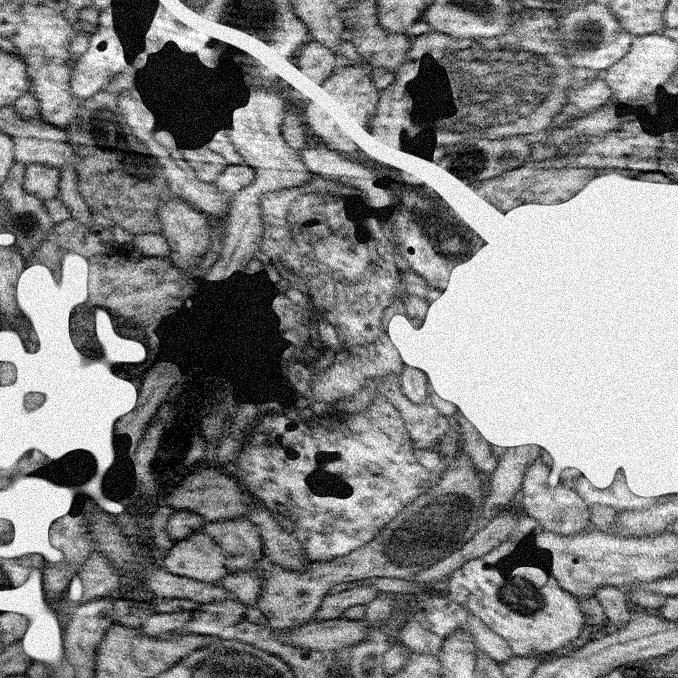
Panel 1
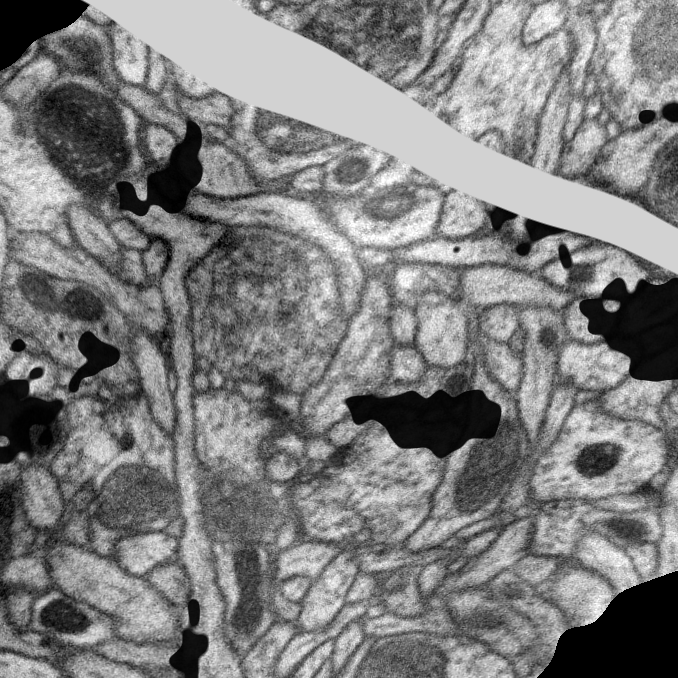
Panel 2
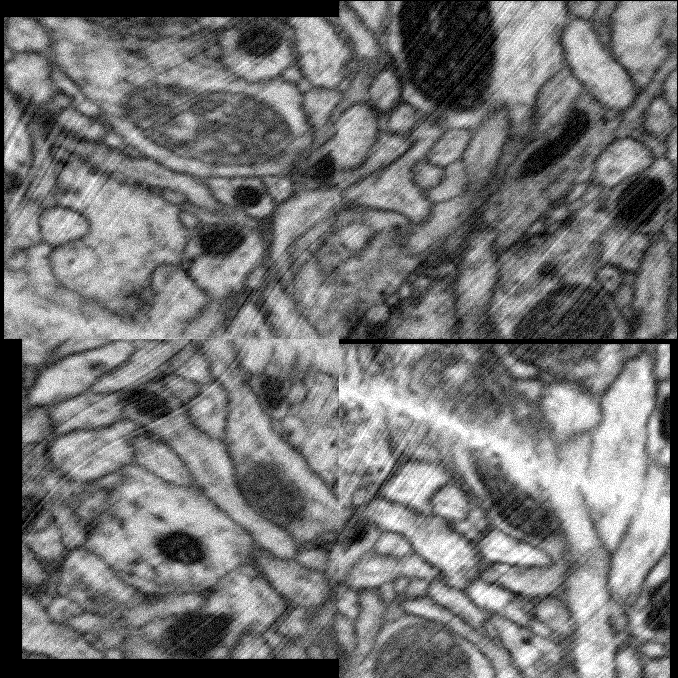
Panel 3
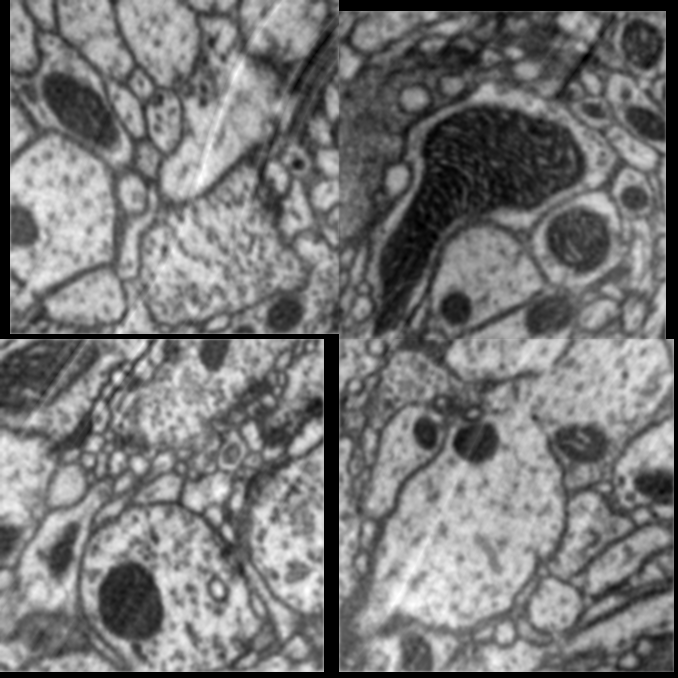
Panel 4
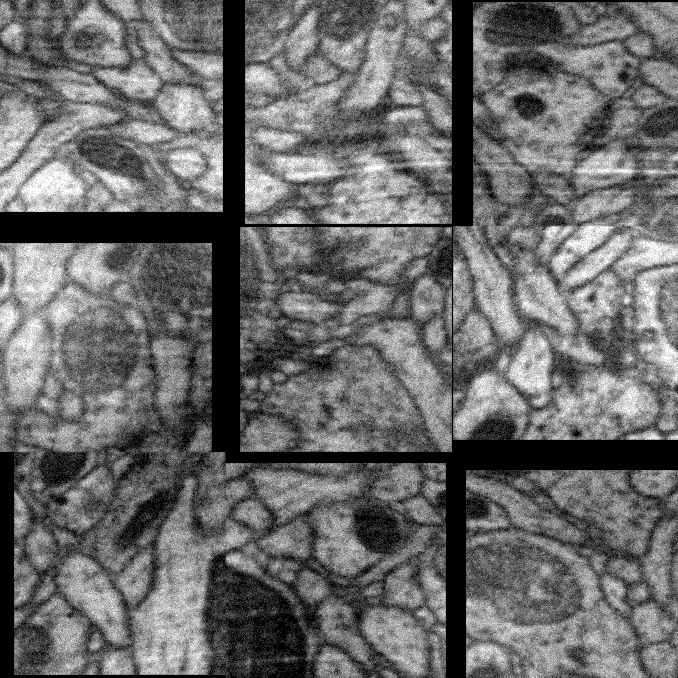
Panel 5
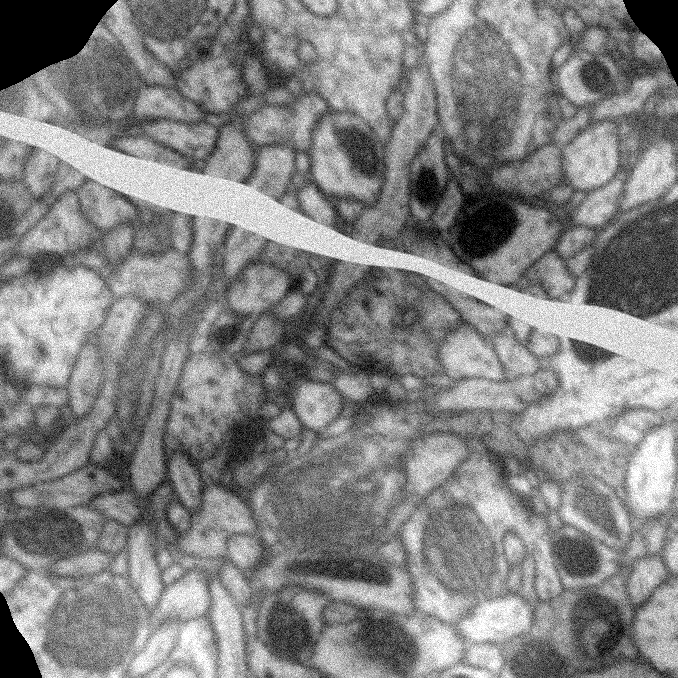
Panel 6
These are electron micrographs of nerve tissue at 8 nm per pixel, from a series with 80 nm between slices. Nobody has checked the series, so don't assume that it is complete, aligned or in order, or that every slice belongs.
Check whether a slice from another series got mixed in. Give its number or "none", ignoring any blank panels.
4

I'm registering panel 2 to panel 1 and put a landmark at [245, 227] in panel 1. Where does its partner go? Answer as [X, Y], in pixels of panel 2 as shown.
[181, 327]

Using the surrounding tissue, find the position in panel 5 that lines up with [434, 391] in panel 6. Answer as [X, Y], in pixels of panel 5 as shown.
[252, 388]

